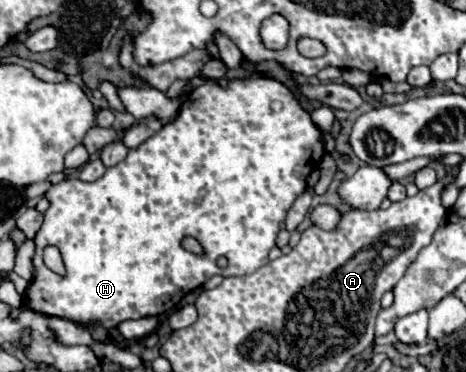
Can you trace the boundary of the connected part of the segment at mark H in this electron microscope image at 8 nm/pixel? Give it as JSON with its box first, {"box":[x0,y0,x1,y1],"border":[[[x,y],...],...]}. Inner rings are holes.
{"box":[24,71,326,329],"border":[[[254,71],[252,75],[244,77],[244,79],[230,79],[226,87],[218,85],[218,83],[202,83],[200,87],[196,87],[188,99],[180,105],[178,115],[174,121],[166,123],[156,135],[152,135],[150,139],[146,139],[142,145],[134,147],[128,151],[128,157],[124,161],[120,161],[118,165],[106,169],[104,177],[100,177],[94,183],[86,183],[82,179],[66,179],[58,185],[54,185],[48,193],[46,199],[50,201],[48,211],[44,213],[44,223],[38,229],[34,243],[36,243],[36,253],[34,253],[34,267],[36,267],[36,279],[32,281],[30,289],[24,295],[24,303],[26,299],[30,303],[36,305],[44,305],[44,307],[32,307],[34,311],[40,311],[44,315],[58,315],[70,321],[76,321],[80,325],[90,325],[90,323],[100,323],[106,329],[116,327],[120,321],[126,319],[140,319],[140,317],[148,317],[148,315],[160,315],[166,311],[172,311],[180,305],[180,301],[194,289],[198,289],[204,281],[208,281],[214,275],[222,275],[222,277],[238,277],[238,275],[248,275],[254,273],[256,269],[260,269],[262,265],[268,263],[268,253],[276,243],[276,235],[280,231],[280,223],[286,221],[286,213],[288,209],[294,205],[294,201],[304,193],[306,189],[306,179],[312,173],[312,169],[316,169],[324,157],[326,149],[324,149],[324,137],[322,131],[314,125],[310,113],[306,109],[302,109],[302,105],[298,103],[298,99],[294,97],[294,93],[280,81]],[[184,237],[194,237],[200,241],[200,245],[204,247],[204,255],[194,255],[190,251],[186,251],[182,247],[182,239]],[[54,245],[60,249],[64,267],[66,267],[66,277],[56,275],[54,271],[50,271],[44,261],[42,261],[42,251]],[[224,255],[228,259],[228,267],[220,269],[216,265],[216,259]]]}

